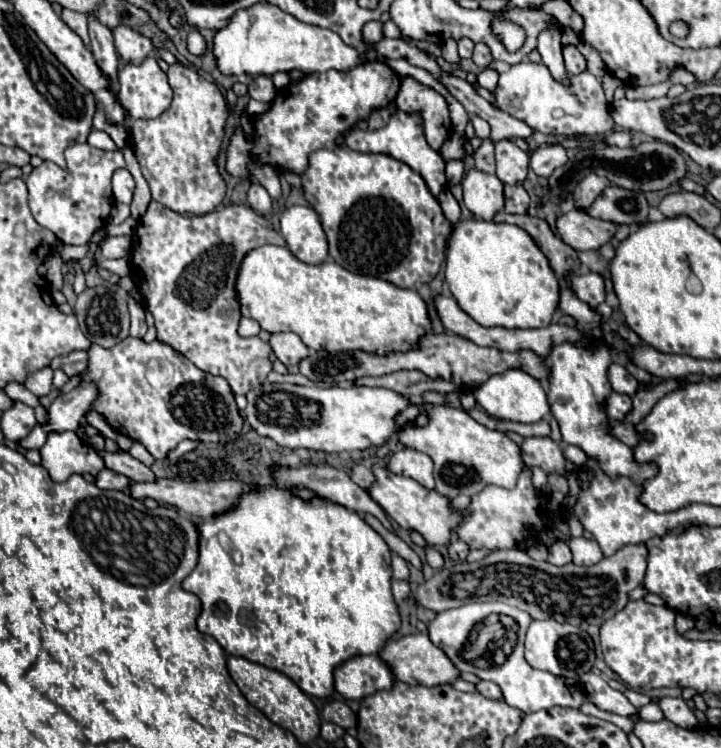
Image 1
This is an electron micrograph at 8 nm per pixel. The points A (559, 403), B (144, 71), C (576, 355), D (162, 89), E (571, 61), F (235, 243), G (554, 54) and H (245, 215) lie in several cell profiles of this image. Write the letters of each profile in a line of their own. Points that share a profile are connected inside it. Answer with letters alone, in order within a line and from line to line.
A C
B D
E
F H
G

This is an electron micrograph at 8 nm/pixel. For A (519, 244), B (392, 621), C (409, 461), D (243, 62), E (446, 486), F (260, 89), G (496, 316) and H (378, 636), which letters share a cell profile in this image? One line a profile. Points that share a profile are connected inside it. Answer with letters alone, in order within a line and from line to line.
A G
B H
C
D
E
F

